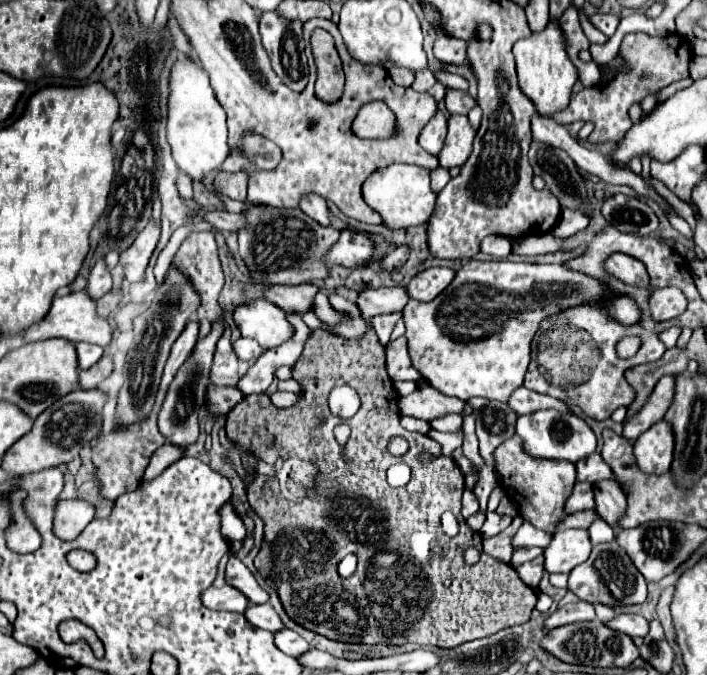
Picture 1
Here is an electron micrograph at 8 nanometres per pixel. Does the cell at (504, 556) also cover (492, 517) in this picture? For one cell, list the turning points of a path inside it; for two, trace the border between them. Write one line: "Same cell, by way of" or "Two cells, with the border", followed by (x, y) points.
Two cells, with the border (482, 539), (496, 536), (499, 532), (505, 530), (513, 521), (513, 517)

